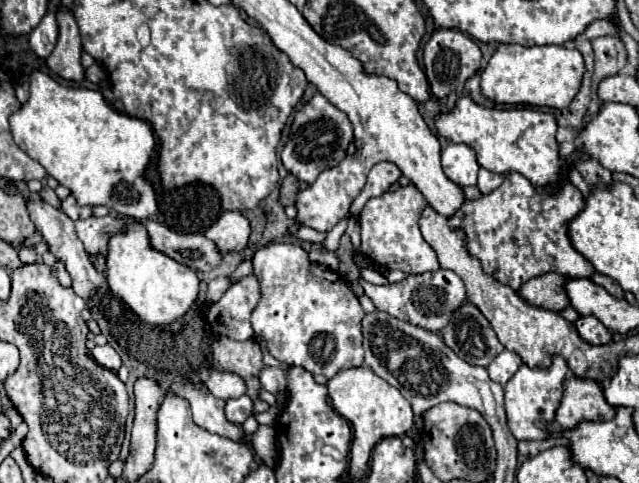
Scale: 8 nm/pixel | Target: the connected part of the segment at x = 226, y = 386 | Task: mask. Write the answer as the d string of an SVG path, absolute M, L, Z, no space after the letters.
M212 365L212 371L210 371L210 377L206 381L206 387L208 391L214 395L214 397L220 397L224 401L228 399L236 399L236 397L242 397L246 394L246 385L238 375L234 373L226 373L222 369L218 369L216 365Z

